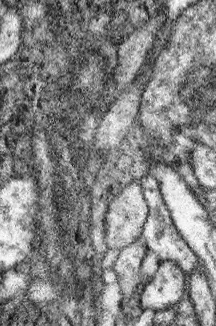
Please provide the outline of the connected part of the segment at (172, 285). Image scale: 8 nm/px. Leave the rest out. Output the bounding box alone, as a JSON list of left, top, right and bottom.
[140,262,188,310]

